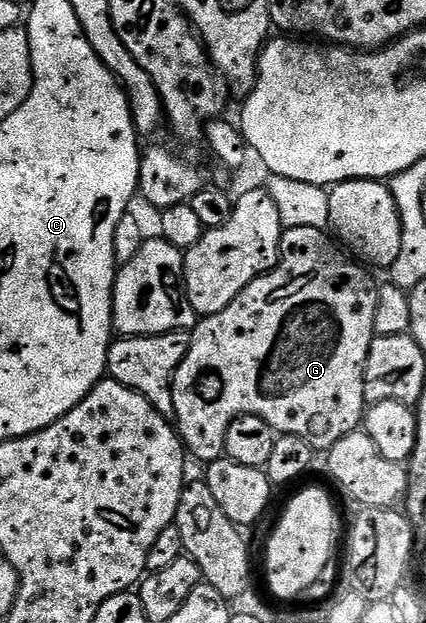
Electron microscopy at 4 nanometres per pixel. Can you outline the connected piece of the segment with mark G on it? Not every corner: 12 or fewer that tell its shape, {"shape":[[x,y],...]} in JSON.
{"shape":[[327,231],[191,329],[174,427],[361,427],[377,281]]}

